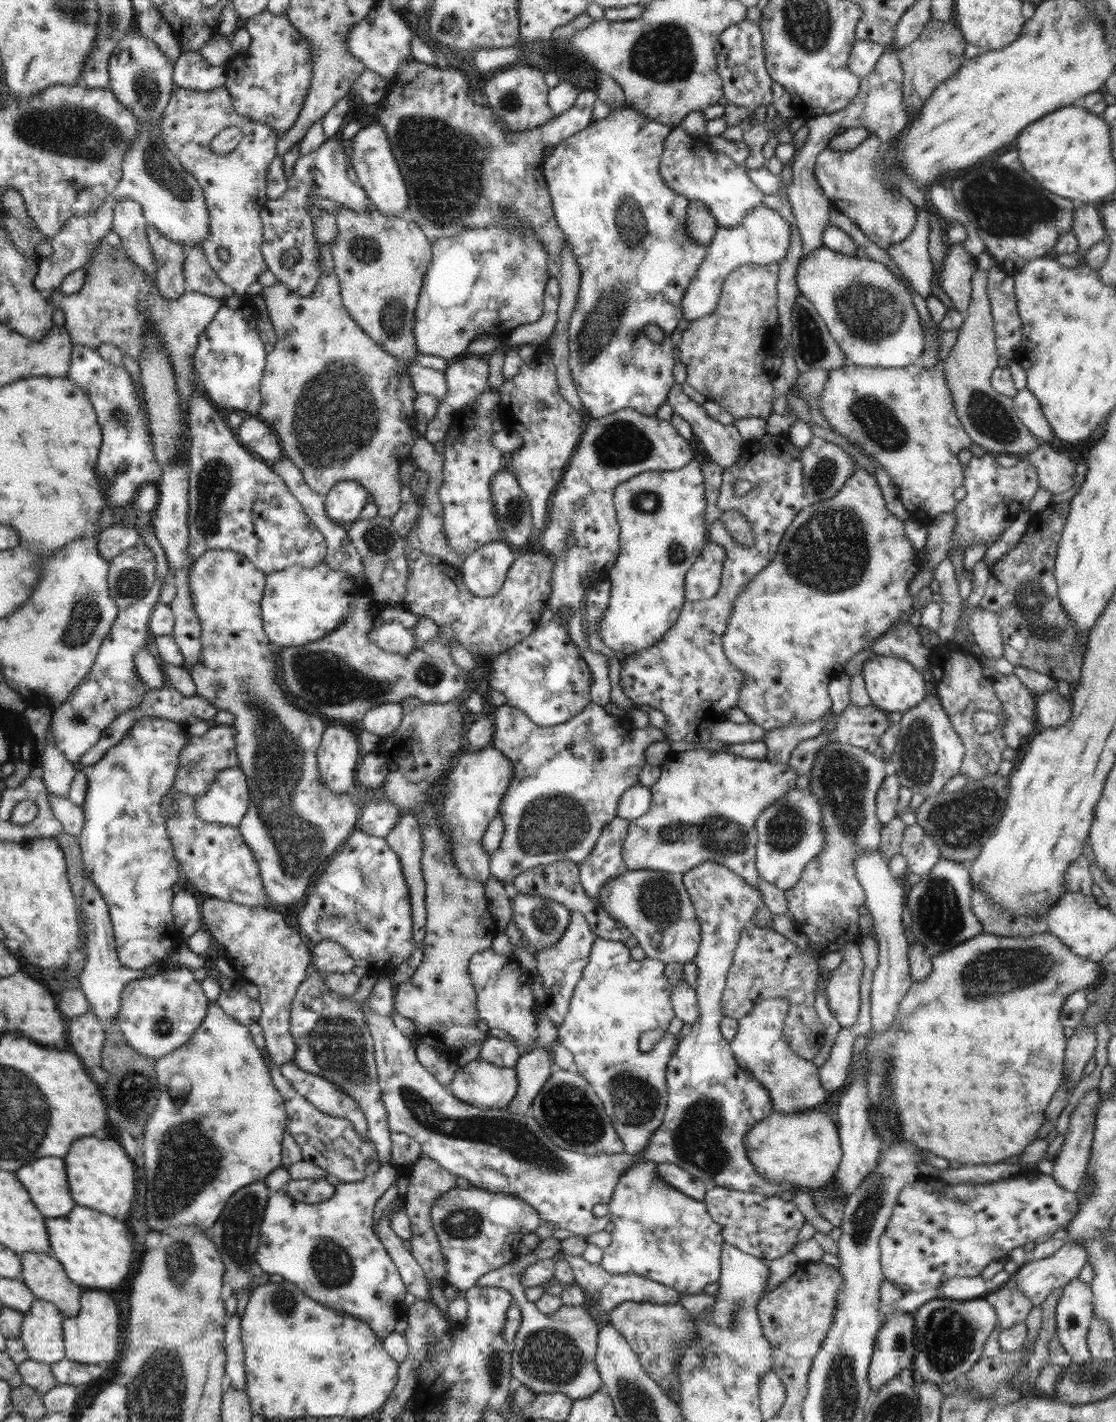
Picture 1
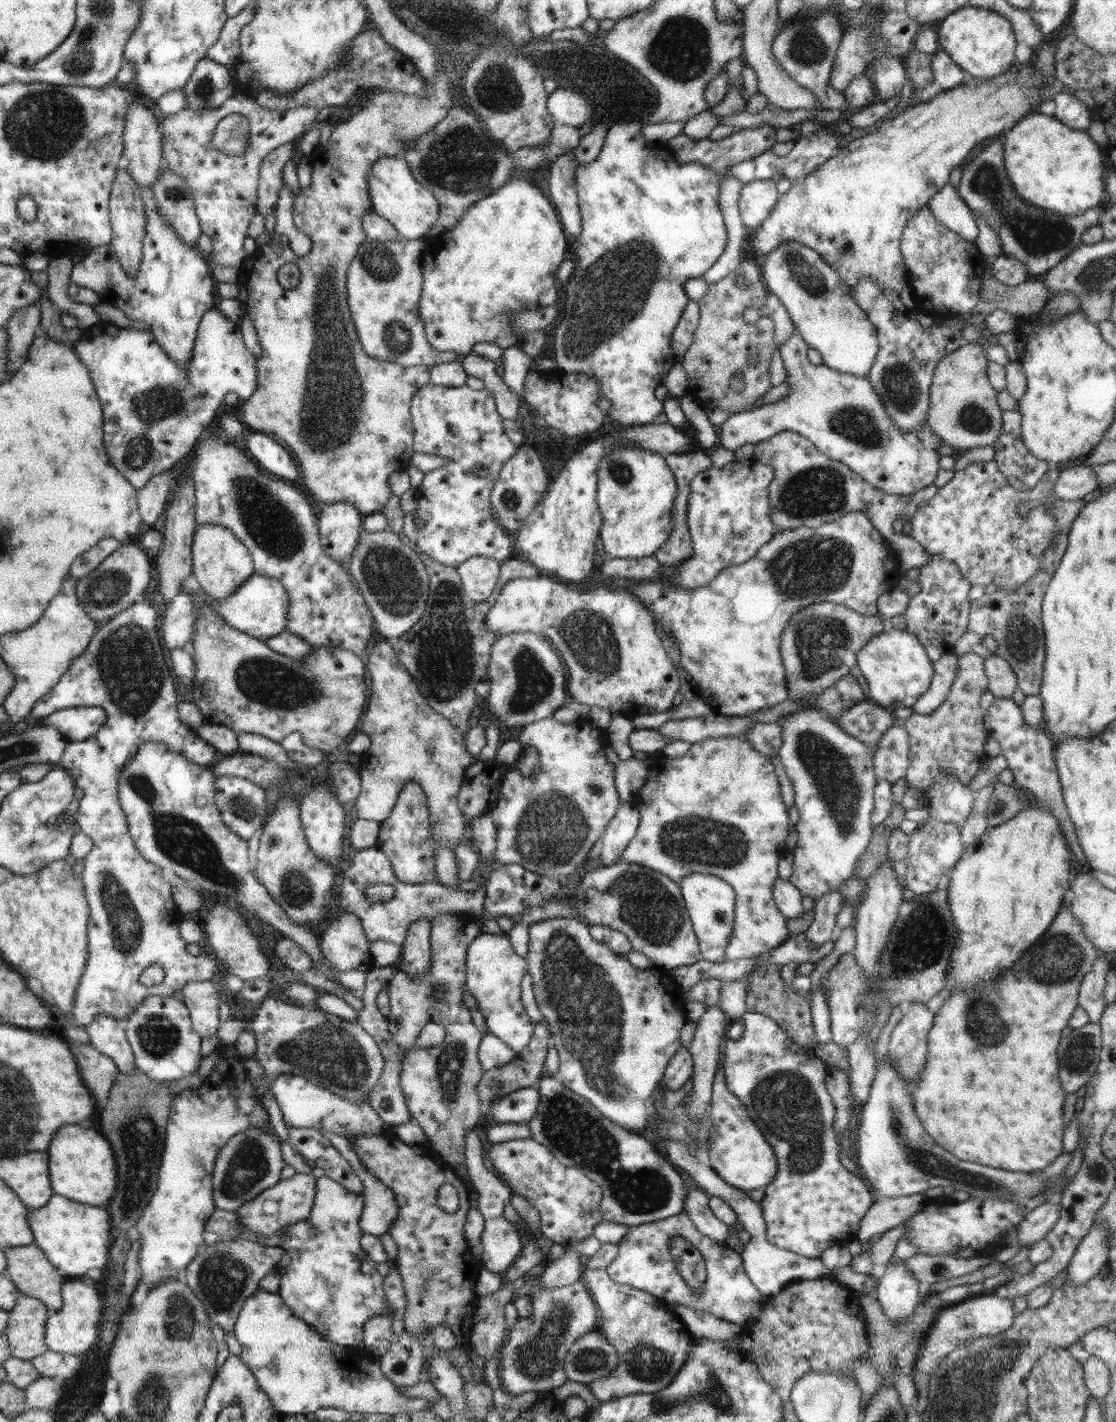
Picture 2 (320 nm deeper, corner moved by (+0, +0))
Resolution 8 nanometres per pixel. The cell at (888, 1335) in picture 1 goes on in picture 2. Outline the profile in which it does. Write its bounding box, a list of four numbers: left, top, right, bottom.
[877,1257,922,1323]

